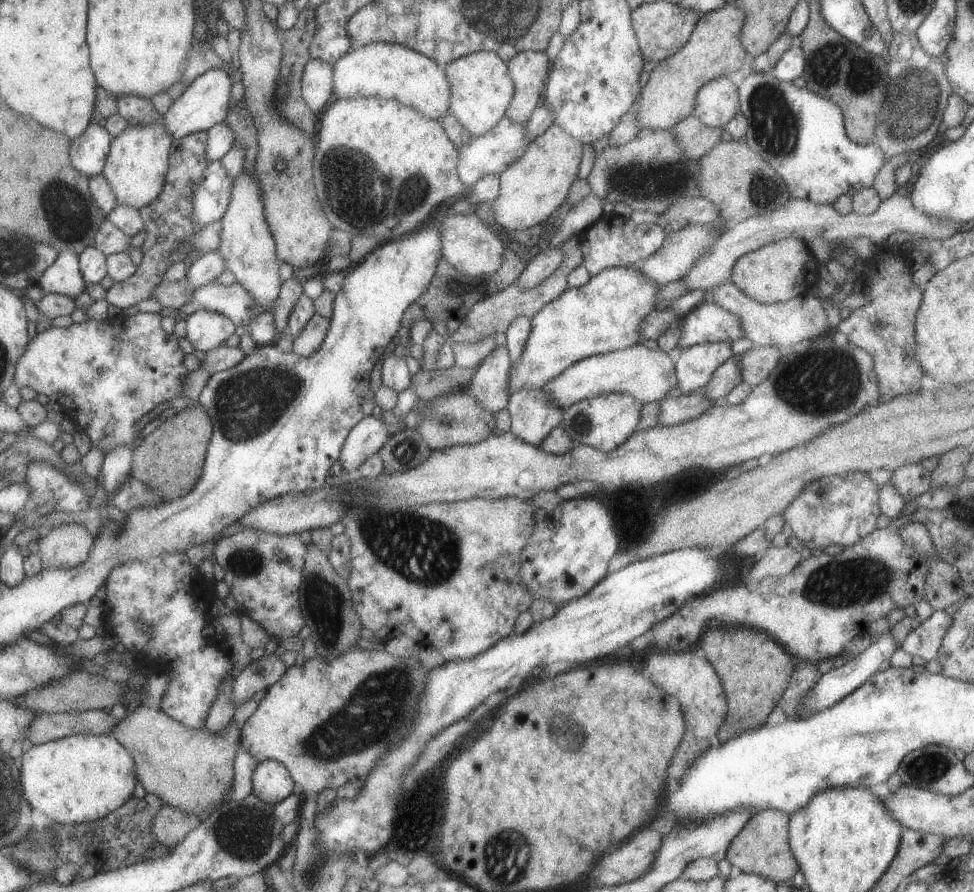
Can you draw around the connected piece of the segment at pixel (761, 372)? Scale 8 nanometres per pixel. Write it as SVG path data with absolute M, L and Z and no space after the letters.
M755 345L739 356L742 382L746 382L752 387L763 382L770 375L770 372L776 368L781 358L780 349Z

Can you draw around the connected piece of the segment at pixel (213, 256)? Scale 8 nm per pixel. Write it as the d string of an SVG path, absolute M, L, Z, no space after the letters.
M209 251L186 265L184 278L194 288L213 283L225 270L224 258L217 251Z

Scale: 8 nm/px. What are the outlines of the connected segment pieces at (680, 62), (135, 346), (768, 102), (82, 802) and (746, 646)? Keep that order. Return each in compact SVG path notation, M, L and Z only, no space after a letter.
M725 3L717 10L702 14L694 24L687 42L665 60L657 62L648 74L648 80L640 91L639 98L632 109L636 114L638 128L670 129L676 122L693 115L697 91L706 82L719 77L728 77L731 72L741 68L746 50L740 41L740 32L744 23L744 10L731 3Z
M139 311L137 314L131 316L124 316L123 314L120 314L116 317L106 317L104 320L85 319L83 322L71 323L67 328L64 329L51 326L41 333L37 333L36 336L26 344L24 353L19 357L19 360L16 362L16 369L14 370L14 385L17 386L17 388L20 388L21 386L27 386L27 388L31 388L31 390L34 390L36 394L43 394L43 396L46 396L48 400L55 400L55 402L57 403L59 402L59 398L65 398L65 396L67 396L67 406L69 406L69 404L71 404L71 406L75 406L75 408L71 408L71 410L75 412L75 414L73 414L73 418L75 418L77 414L91 414L91 422L97 422L97 424L79 424L79 428L81 428L81 432L85 433L89 437L90 446L99 448L103 456L105 456L108 452L111 452L116 446L119 445L126 446L127 448L133 450L140 443L139 430L143 428L145 423L149 421L152 417L151 411L153 410L153 408L155 408L157 404L161 404L161 402L163 403L167 400L171 400L171 398L175 398L176 396L181 396L182 386L185 382L186 374L188 373L187 369L185 369L185 366L183 366L182 360L184 354L181 349L179 349L179 344L177 343L179 338L176 338L172 333L165 334L165 332L161 329L161 326L159 325L159 321L161 320L161 318L162 316L159 315L159 313L146 313L144 311Z
M751 71L737 90L739 111L747 121L744 140L781 177L789 199L807 199L832 206L838 196L851 196L872 186L877 171L883 166L883 153L875 143L861 146L847 138L842 112L833 102L819 98L807 88L800 89L789 81L780 81L771 72Z
M69 735L26 746L19 758L24 800L57 824L76 825L103 818L133 797L138 782L133 757L111 735Z
M745 627L707 628L698 640L706 661L718 674L726 696L726 715L715 742L723 744L742 732L766 724L765 718L787 688L797 661L767 634Z

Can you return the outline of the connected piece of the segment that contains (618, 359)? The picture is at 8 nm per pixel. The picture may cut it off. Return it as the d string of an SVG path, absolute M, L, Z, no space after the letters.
M641 343L632 347L611 351L605 354L591 355L568 366L561 374L544 382L548 402L563 410L576 402L607 393L630 394L642 406L653 400L661 400L665 393L676 386L674 364L667 353L661 349L648 349Z

